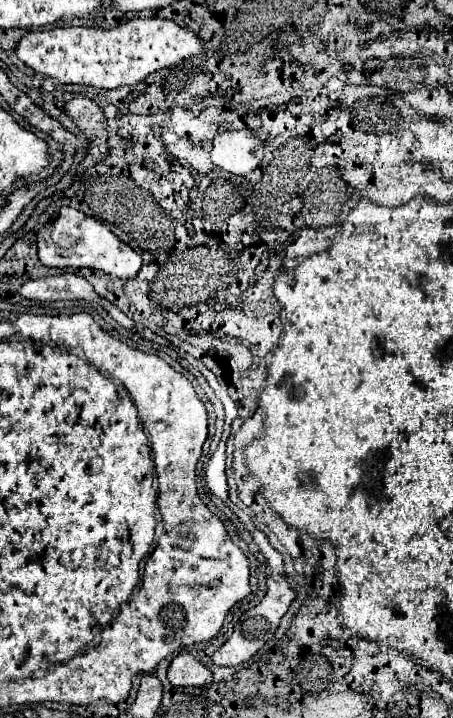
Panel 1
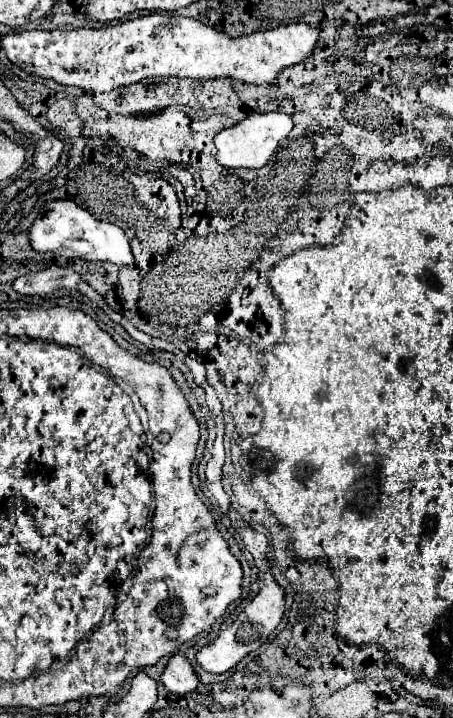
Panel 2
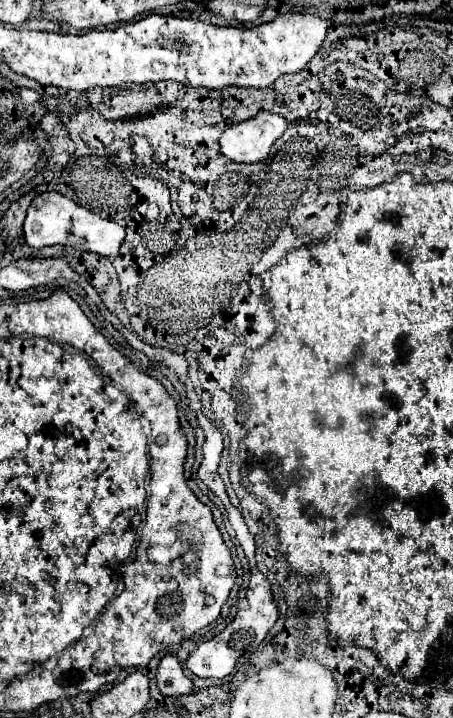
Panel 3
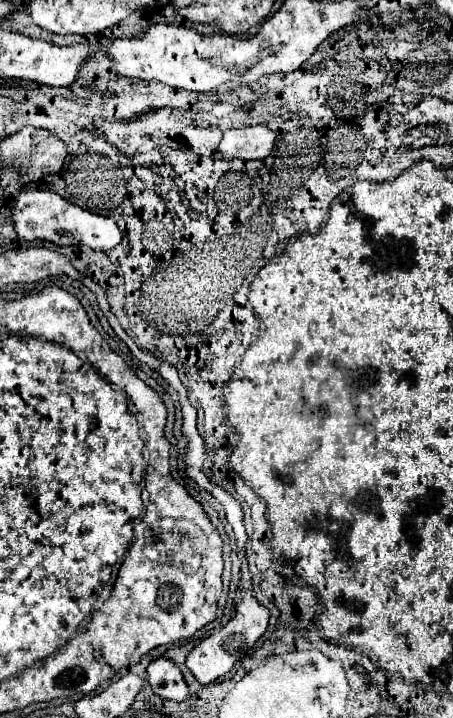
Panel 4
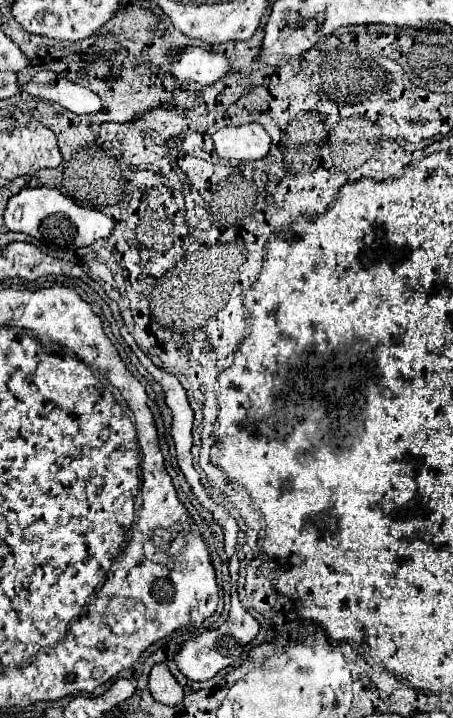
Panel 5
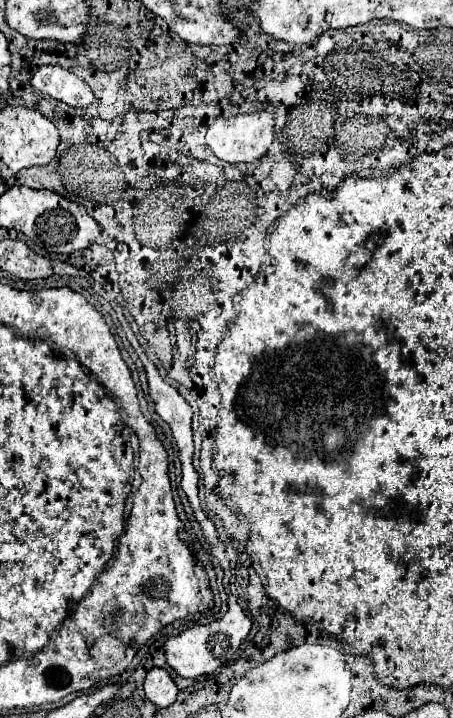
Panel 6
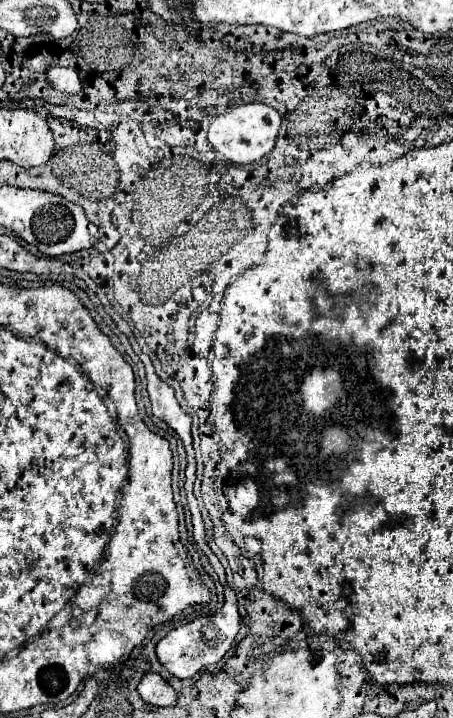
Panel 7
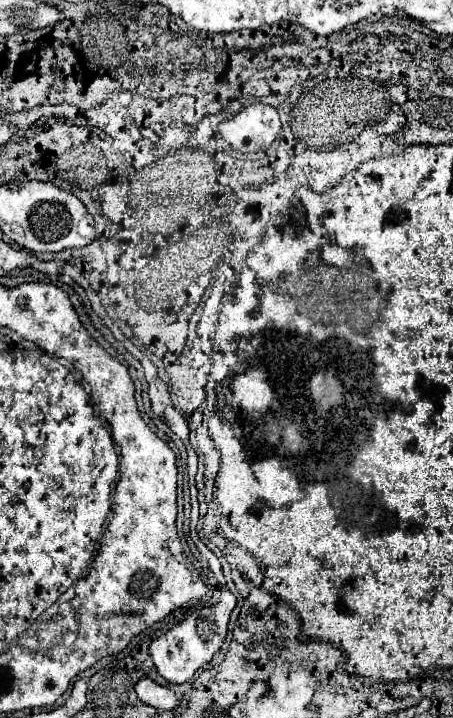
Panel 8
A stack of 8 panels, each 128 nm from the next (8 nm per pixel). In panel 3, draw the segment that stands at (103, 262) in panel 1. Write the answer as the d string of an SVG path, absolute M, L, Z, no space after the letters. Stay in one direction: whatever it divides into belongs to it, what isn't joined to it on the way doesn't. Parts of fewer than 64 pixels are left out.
M44 192L38 194L28 206L24 220L24 238L26 244L32 248L62 244L86 252L96 252L100 256L116 256L120 244L124 242L124 228L108 218L100 218L94 212L78 206L60 192Z

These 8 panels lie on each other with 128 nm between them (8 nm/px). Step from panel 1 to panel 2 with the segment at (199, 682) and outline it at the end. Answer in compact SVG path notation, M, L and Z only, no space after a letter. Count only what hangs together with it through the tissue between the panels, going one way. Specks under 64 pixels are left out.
M174 654L168 660L166 670L162 672L162 684L166 686L168 692L172 692L176 696L184 696L198 686L198 678L186 656Z

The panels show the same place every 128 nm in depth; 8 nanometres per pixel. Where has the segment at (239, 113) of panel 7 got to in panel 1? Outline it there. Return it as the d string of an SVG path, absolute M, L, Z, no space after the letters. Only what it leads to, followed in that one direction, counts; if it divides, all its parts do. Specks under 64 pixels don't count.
M226 130L212 142L212 162L232 174L244 176L256 170L264 158L266 140L254 130Z

